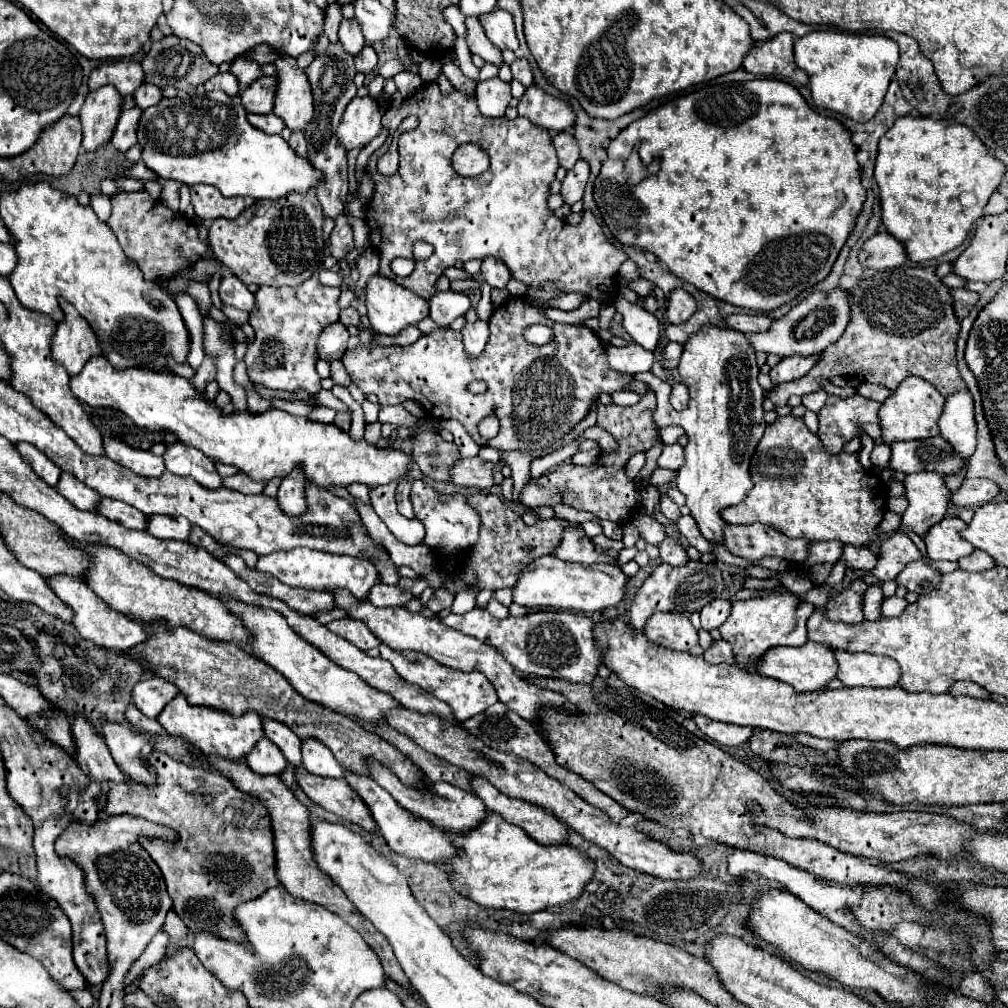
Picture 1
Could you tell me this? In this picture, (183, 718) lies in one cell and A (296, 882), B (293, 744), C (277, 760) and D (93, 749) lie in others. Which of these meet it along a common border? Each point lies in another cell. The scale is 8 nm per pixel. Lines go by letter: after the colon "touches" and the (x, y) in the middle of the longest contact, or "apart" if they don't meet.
A: touches (223, 758)
B: touches (263, 727)
C: touches (253, 748)
D: apart

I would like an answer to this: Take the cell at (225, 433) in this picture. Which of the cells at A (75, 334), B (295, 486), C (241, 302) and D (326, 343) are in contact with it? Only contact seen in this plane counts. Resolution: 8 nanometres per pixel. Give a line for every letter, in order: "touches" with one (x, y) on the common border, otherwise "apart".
A: touches (85, 364)
B: touches (299, 471)
C: apart
D: apart

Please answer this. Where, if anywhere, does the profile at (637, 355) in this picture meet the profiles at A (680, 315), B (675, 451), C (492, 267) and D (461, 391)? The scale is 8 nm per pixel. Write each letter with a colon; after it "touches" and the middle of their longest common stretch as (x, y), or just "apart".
A: apart
B: apart
C: apart
D: touches (614, 369)

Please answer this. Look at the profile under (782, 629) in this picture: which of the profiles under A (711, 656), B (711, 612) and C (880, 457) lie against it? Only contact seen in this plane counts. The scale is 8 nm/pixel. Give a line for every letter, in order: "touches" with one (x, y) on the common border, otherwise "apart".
A: touches (731, 647)
B: touches (727, 617)
C: apart

